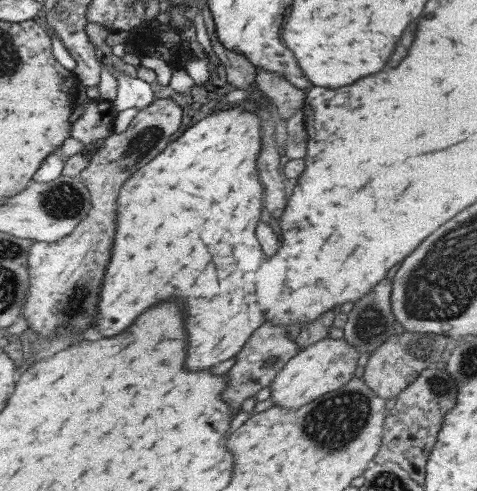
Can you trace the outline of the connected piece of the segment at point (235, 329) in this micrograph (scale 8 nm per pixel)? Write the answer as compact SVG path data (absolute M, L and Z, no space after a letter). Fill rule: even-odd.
M229 106L229 109L209 114L197 124L192 123L190 128L183 130L179 138L169 141L167 148L161 151L161 154L130 175L117 198L117 235L115 235L115 243L113 243L111 263L105 273L105 283L101 289L101 303L99 303L97 323L95 323L95 329L99 329L99 333L103 333L105 337L113 337L113 335L125 331L133 323L133 319L137 319L137 315L141 315L147 307L151 307L159 301L165 301L165 297L167 299L179 297L183 303L187 303L187 307L191 307L191 309L187 309L187 323L185 323L185 327L189 331L189 355L187 355L185 363L191 371L197 371L197 369L213 367L225 359L231 359L248 342L251 333L261 323L265 323L265 315L257 309L257 295L255 295L255 271L265 263L265 253L263 253L263 249L257 241L257 235L255 235L255 229L257 229L257 223L259 223L261 211L263 211L263 185L257 175L257 157L261 151L261 142L261 117L243 106Z

